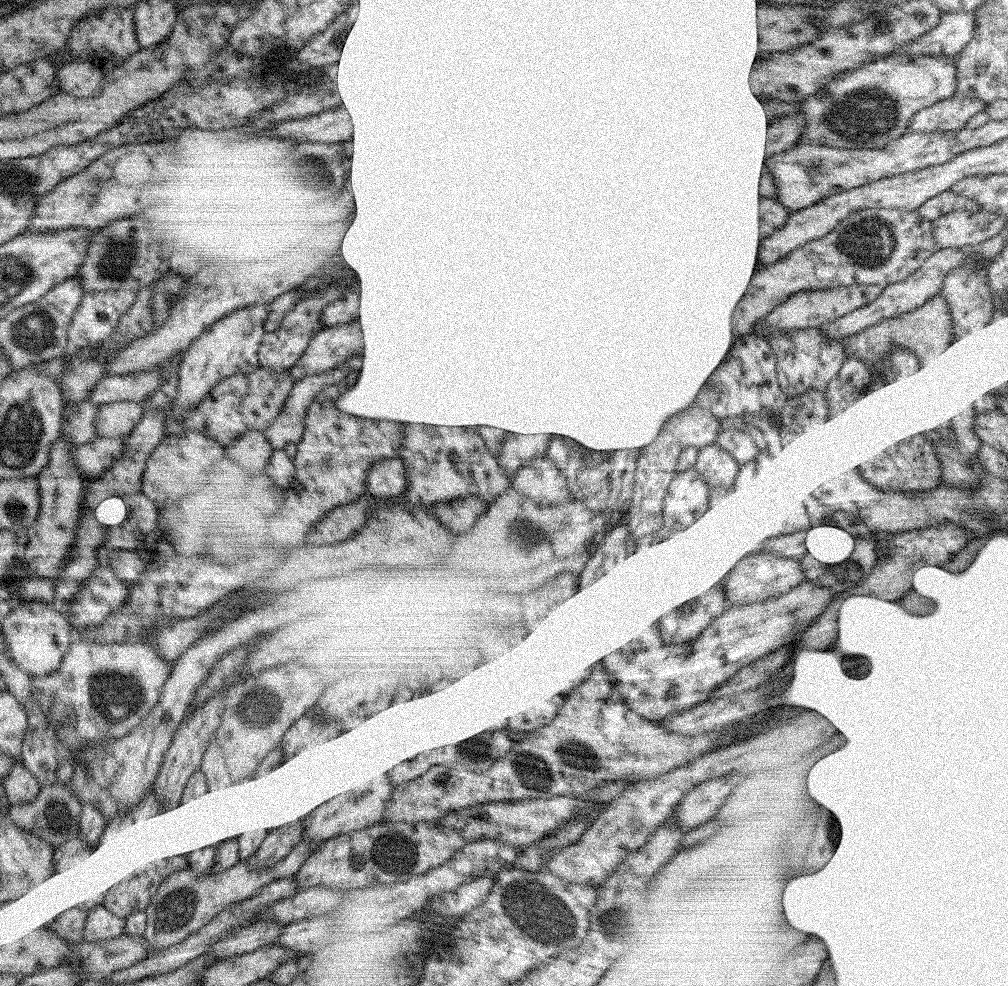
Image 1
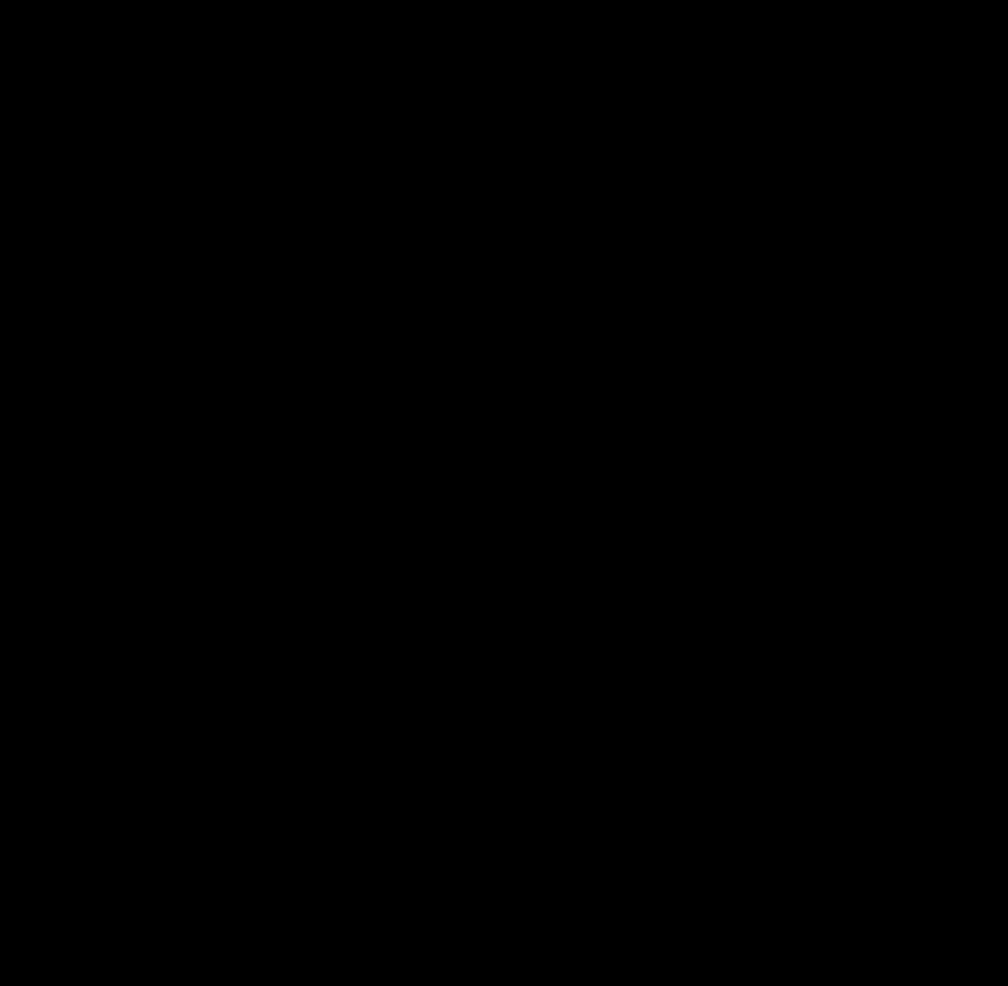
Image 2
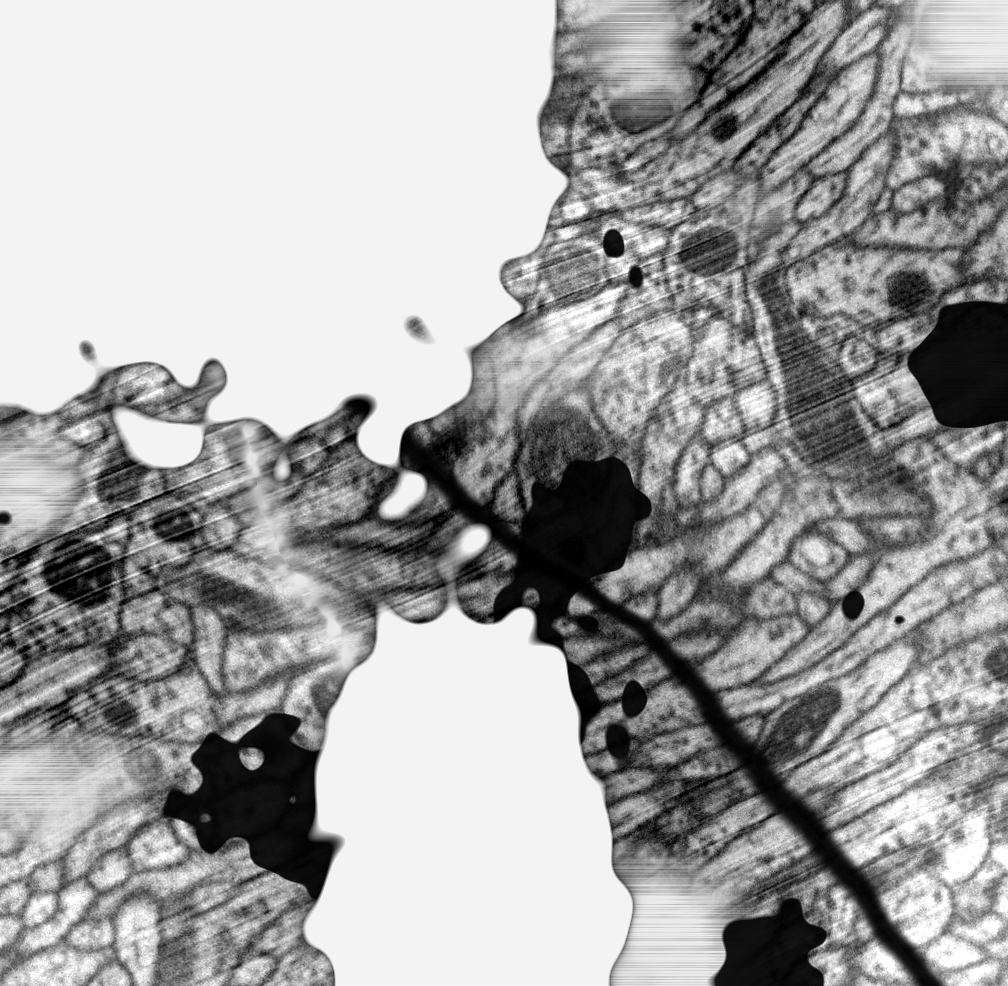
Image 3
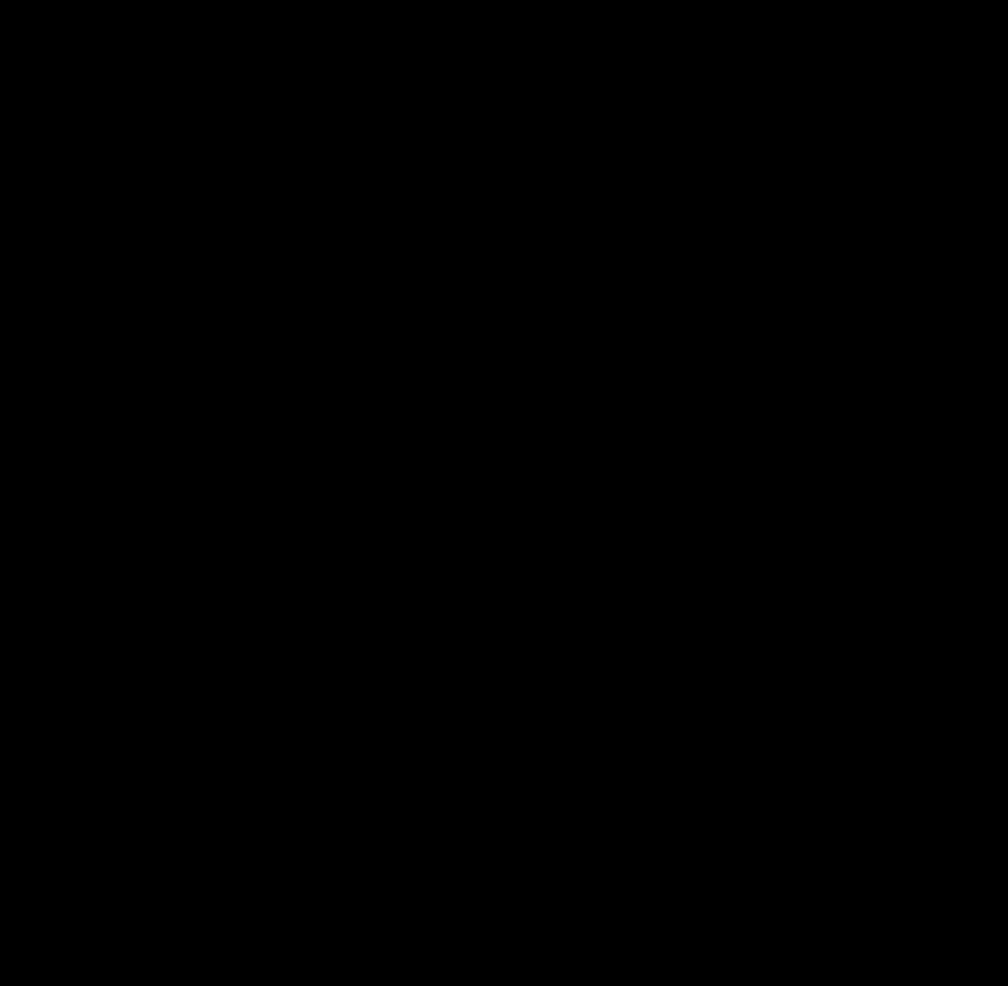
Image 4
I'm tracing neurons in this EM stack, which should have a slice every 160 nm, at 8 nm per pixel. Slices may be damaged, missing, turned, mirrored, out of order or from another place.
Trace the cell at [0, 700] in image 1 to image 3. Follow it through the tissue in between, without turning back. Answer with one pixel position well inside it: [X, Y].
[41, 727]

